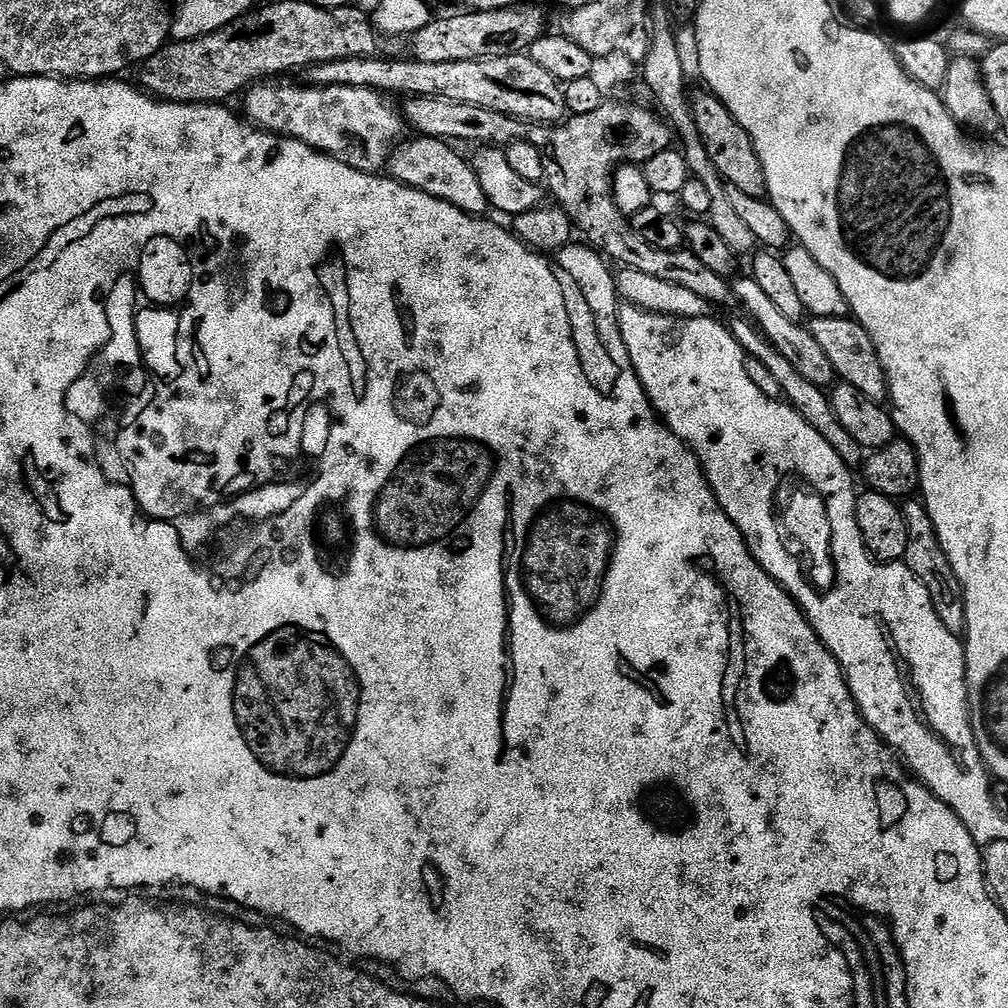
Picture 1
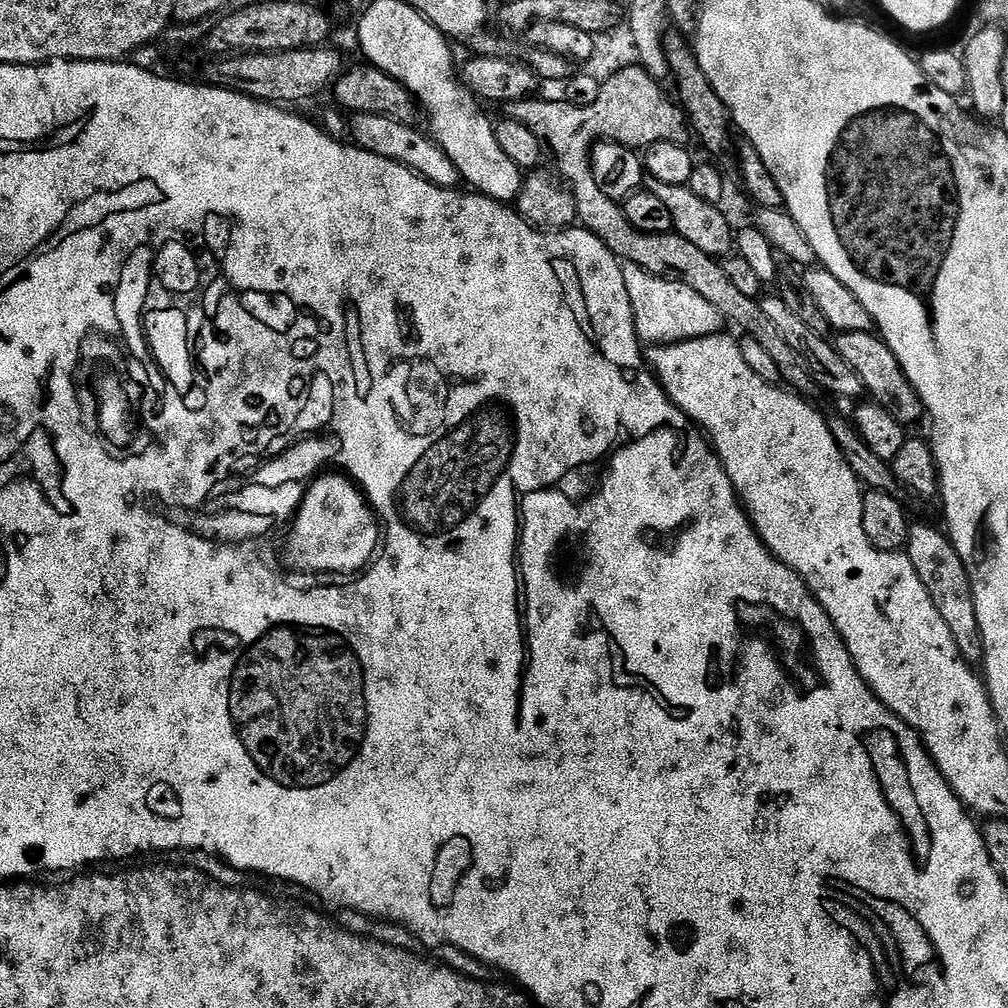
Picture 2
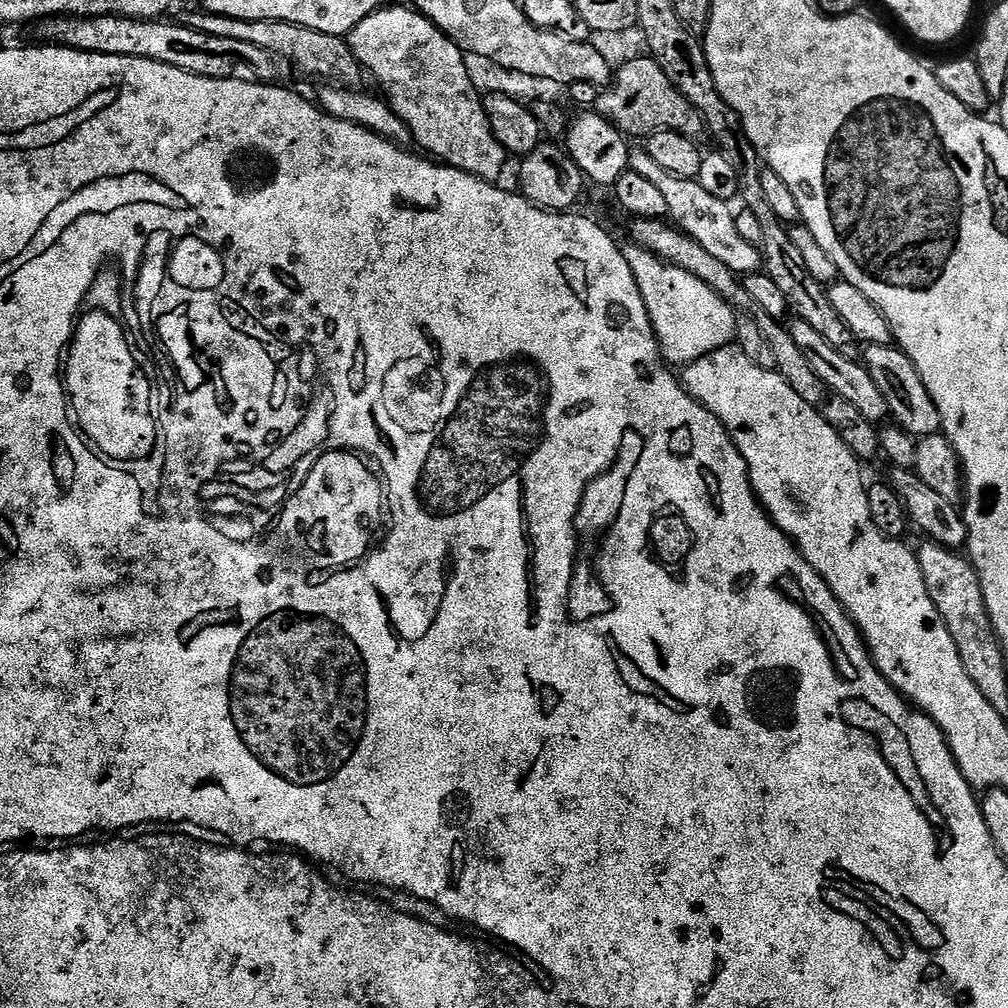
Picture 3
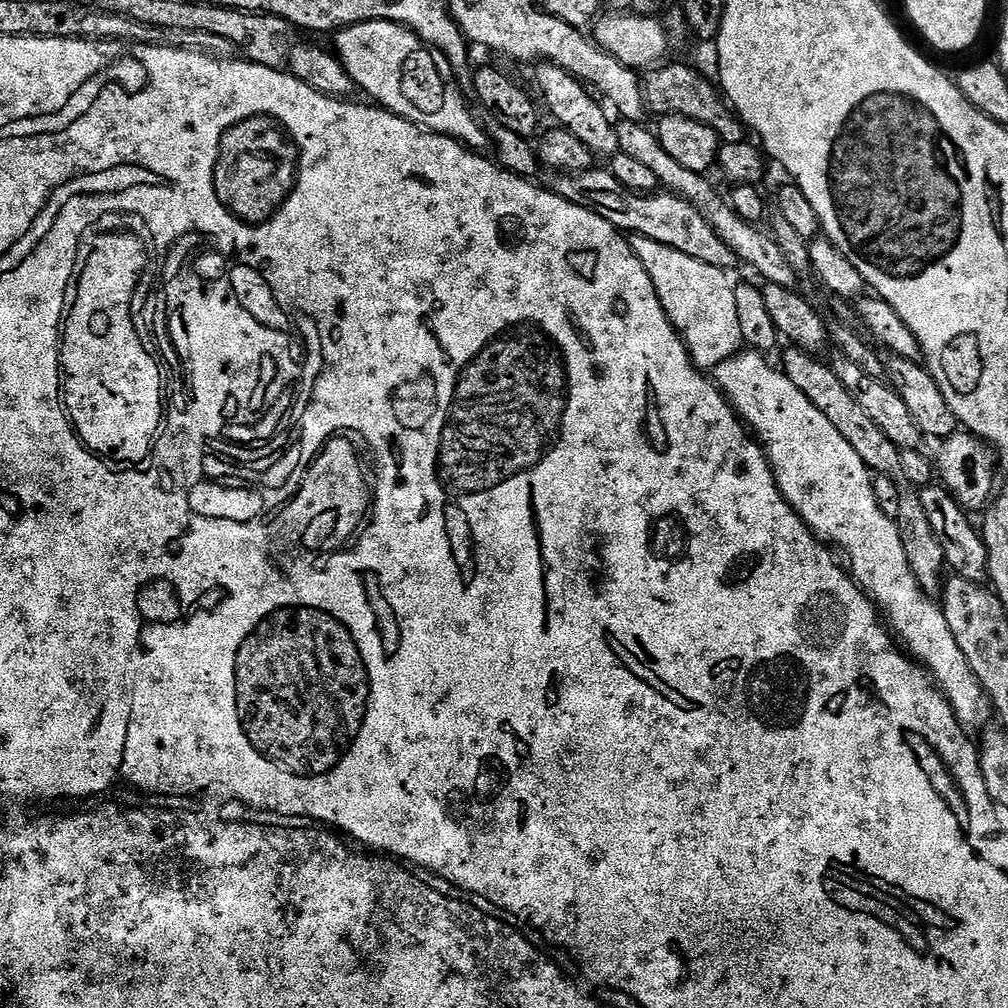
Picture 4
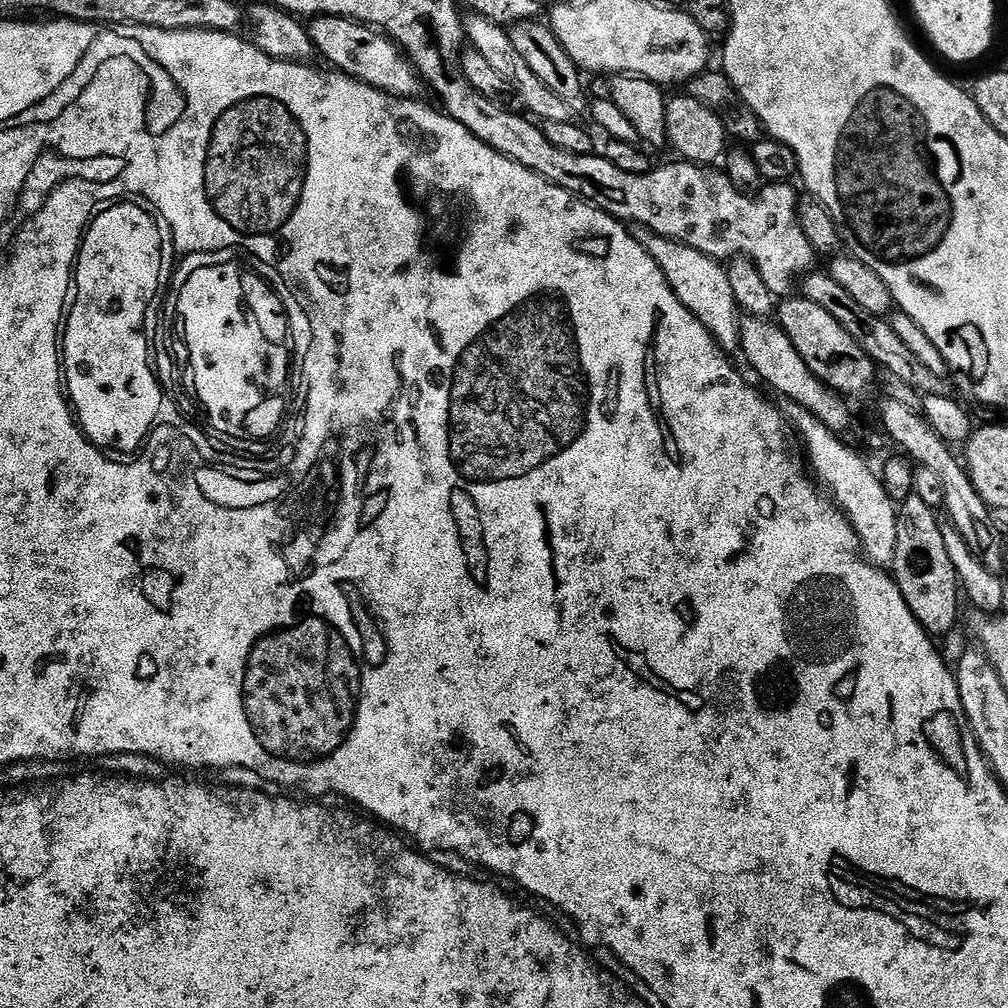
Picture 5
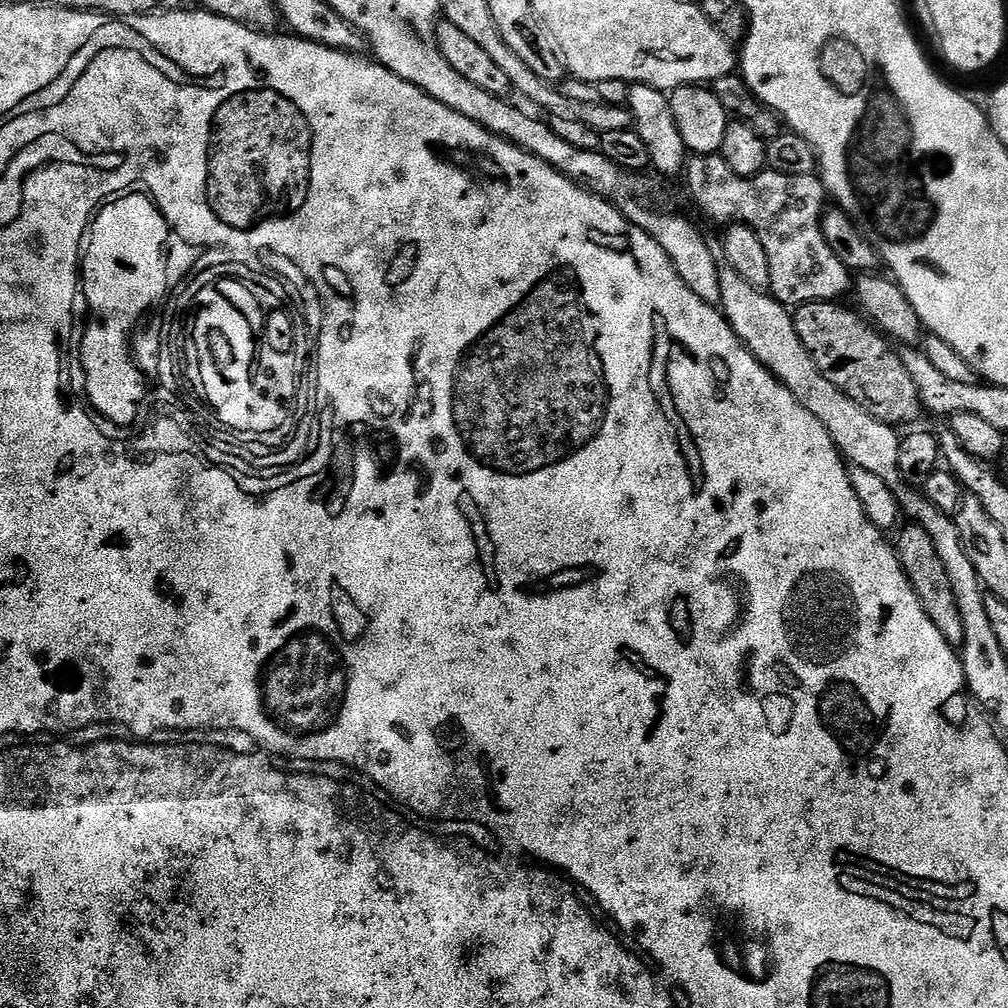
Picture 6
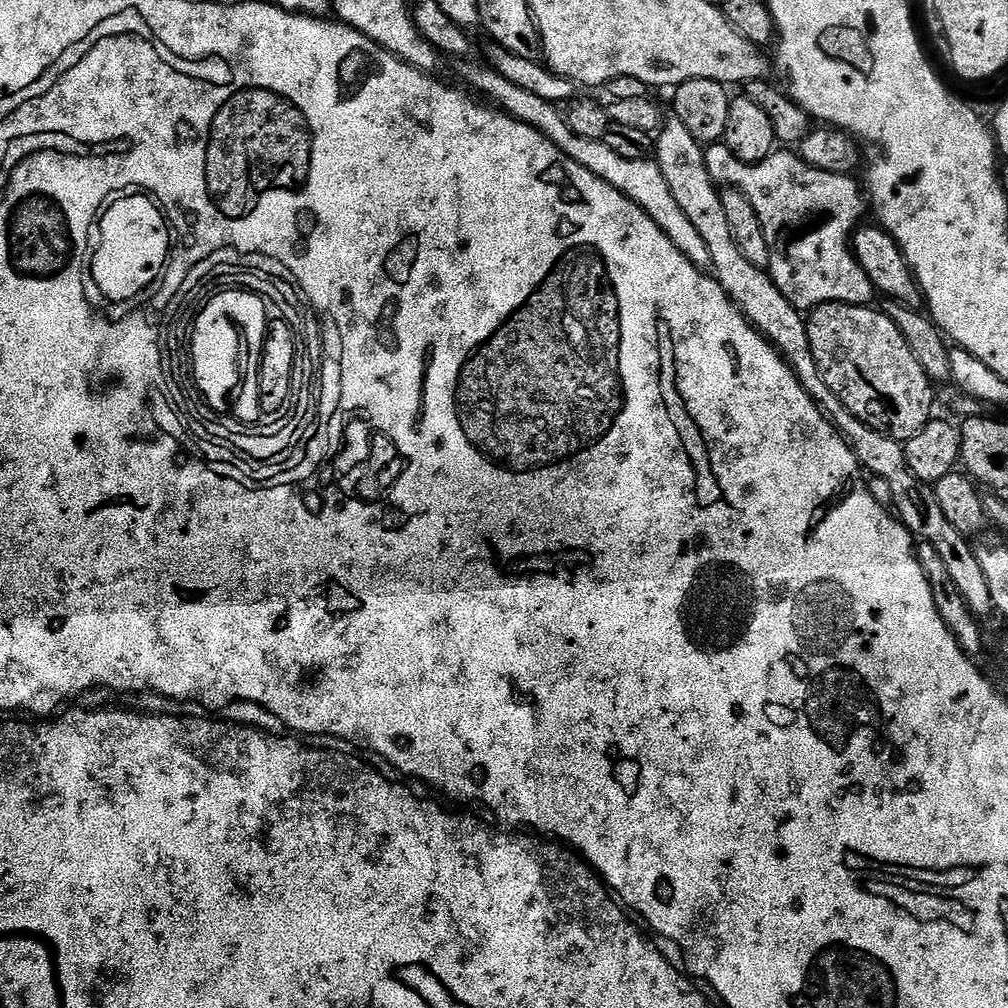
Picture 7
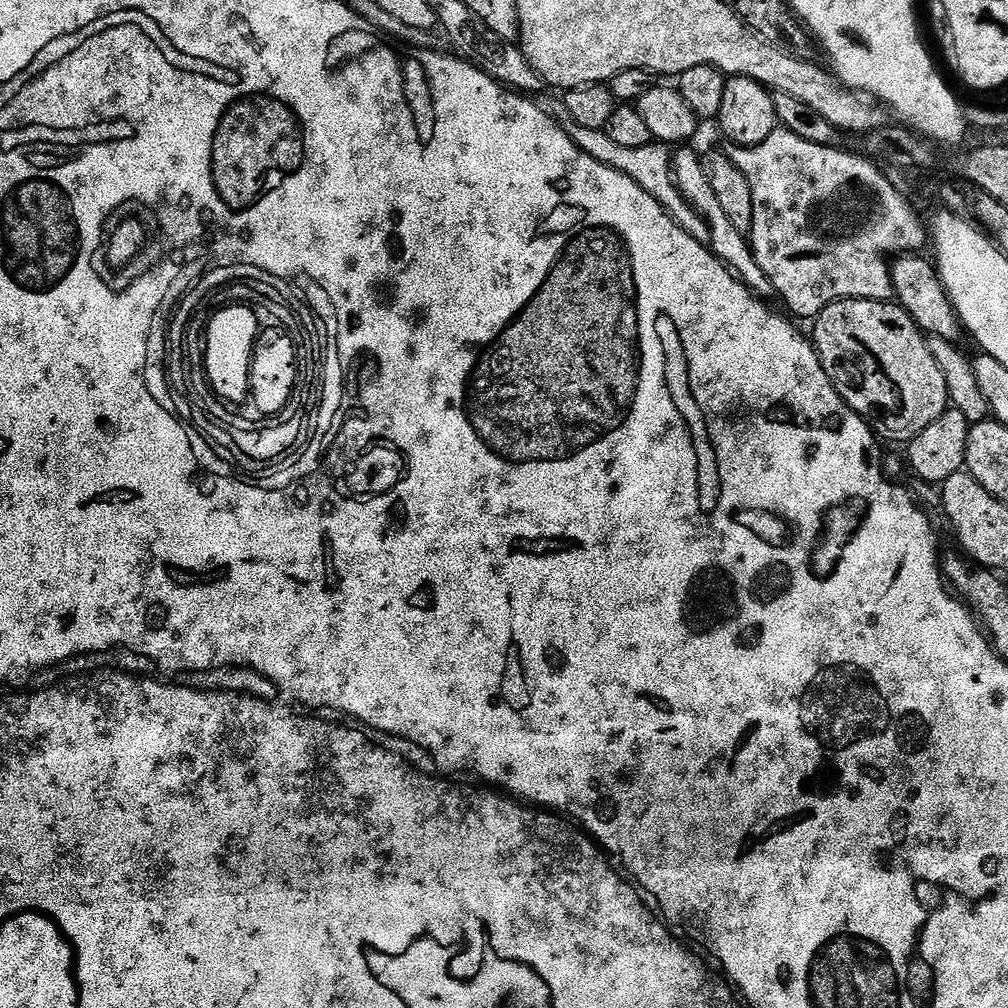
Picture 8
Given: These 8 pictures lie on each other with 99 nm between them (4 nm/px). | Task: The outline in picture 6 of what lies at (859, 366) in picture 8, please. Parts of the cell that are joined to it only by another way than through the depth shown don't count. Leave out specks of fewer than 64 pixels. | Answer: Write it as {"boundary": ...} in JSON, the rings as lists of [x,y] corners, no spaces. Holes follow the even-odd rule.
{"boundary":[[[821,302],[801,304],[795,309],[798,338],[802,338],[818,370],[822,370],[822,374],[826,374],[838,390],[854,398],[858,406],[882,422],[901,426],[918,419],[922,413],[920,395],[900,360],[900,352],[890,343],[889,337],[869,323],[859,311],[851,312],[840,306],[836,302]]]}

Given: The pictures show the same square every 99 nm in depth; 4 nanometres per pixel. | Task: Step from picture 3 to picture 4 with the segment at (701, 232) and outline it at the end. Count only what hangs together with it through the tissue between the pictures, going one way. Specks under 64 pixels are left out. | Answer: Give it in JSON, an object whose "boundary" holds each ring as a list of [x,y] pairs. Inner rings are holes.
{"boundary":[[[623,120],[616,124],[620,152],[646,165],[658,177],[660,188],[663,191],[680,196],[683,200],[689,200],[702,214],[702,218],[706,218],[706,222],[710,222],[710,226],[716,231],[718,238],[722,238],[722,242],[732,251],[733,257],[737,261],[745,260],[758,275],[765,276],[763,279],[767,283],[795,289],[798,272],[790,266],[787,254],[779,249],[775,241],[767,235],[764,237],[757,225],[746,223],[732,209],[731,203],[725,197],[724,200],[720,197],[719,190],[707,180],[709,177],[705,173],[695,173],[694,170],[688,170],[676,159],[671,158],[670,154],[662,149],[662,144],[657,139],[655,131],[644,126],[646,125],[633,120]]]}

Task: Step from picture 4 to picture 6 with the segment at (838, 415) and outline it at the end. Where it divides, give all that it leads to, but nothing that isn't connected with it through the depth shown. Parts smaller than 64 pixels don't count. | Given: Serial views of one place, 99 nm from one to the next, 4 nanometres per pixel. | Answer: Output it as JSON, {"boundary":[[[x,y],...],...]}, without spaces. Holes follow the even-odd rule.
{"boundary":[[[909,523],[907,527],[901,527],[900,537],[895,537],[894,540],[894,547],[900,556],[904,573],[910,578],[930,622],[938,626],[938,631],[942,633],[942,638],[946,638],[950,647],[959,649],[964,642],[962,614],[958,614],[958,598],[954,598],[954,586],[950,586],[946,566],[942,566],[942,558],[938,558],[938,550],[934,550],[934,542],[930,534],[926,534],[926,530],[922,530],[922,526],[917,524]]]}

